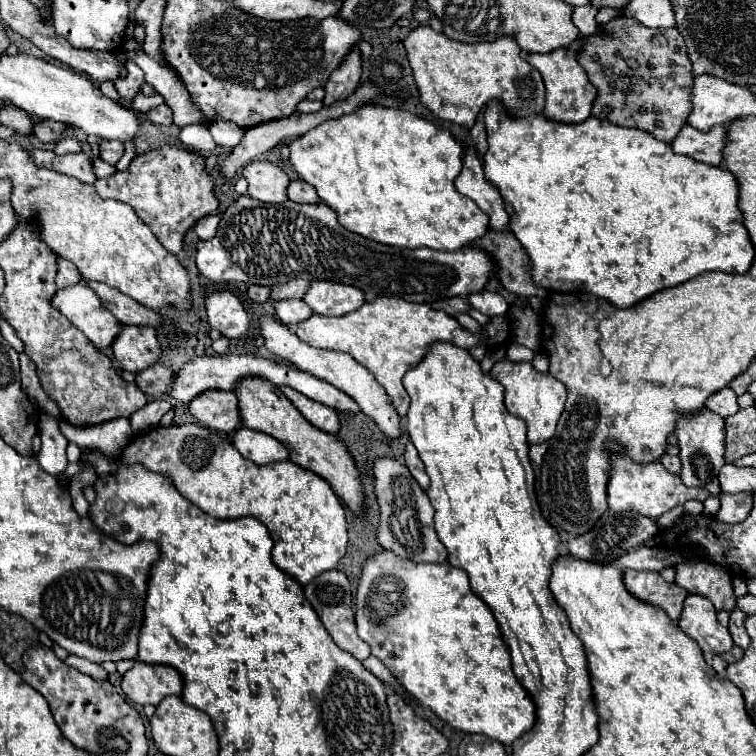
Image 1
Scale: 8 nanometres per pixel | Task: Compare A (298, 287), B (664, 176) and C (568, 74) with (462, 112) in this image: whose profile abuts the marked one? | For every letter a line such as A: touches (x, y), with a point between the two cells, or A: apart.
A: apart
B: touches (496, 100)
C: touches (542, 80)

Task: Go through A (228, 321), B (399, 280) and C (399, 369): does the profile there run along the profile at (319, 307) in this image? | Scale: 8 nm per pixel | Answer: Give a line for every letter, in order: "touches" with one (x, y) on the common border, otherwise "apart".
A: apart
B: touches (340, 282)
C: touches (339, 315)

